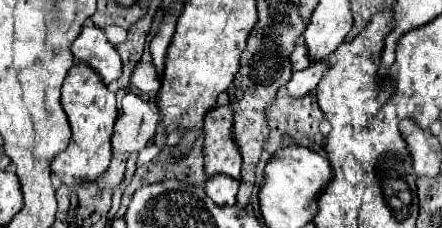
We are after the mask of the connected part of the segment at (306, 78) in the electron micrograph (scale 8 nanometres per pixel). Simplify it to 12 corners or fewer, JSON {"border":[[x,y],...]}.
{"border":[[325,59],[295,71],[287,83],[291,97],[303,97],[319,85]]}

